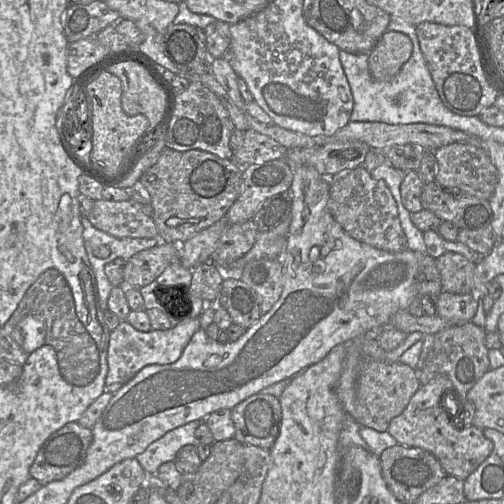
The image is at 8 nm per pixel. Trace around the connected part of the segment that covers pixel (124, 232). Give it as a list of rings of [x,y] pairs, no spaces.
[[[133,199],[94,201],[87,215],[97,229],[117,238],[157,238],[158,231],[151,216]]]

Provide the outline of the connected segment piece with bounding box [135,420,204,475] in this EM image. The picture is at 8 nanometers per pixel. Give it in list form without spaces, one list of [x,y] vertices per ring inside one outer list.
[[[195,420],[179,426],[158,440],[152,442],[144,452],[135,458],[147,475],[155,475],[160,465],[174,461],[177,452],[185,445],[199,444],[195,437],[196,428],[204,421]]]

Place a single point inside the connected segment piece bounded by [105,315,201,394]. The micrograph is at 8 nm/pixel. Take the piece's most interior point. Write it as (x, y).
(129, 350)

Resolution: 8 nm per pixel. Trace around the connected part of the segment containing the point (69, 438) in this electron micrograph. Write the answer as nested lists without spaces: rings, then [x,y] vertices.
[[[69,422],[52,433],[30,467],[31,477],[42,485],[61,480],[81,466],[93,440],[92,429]]]

